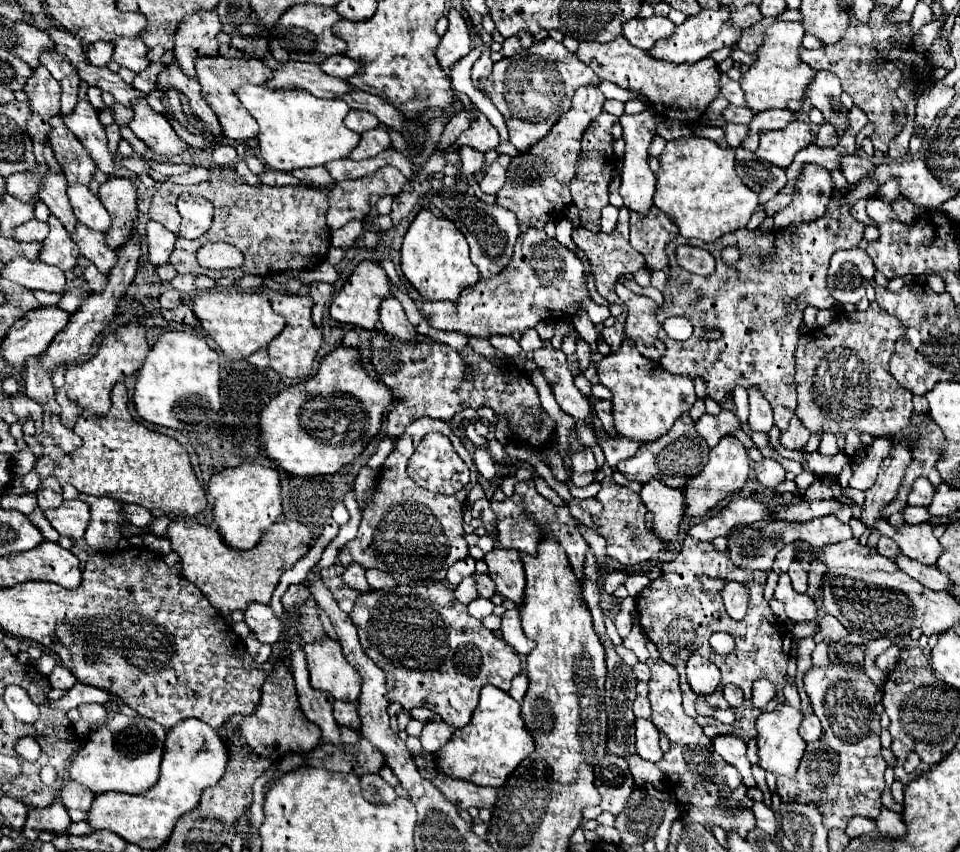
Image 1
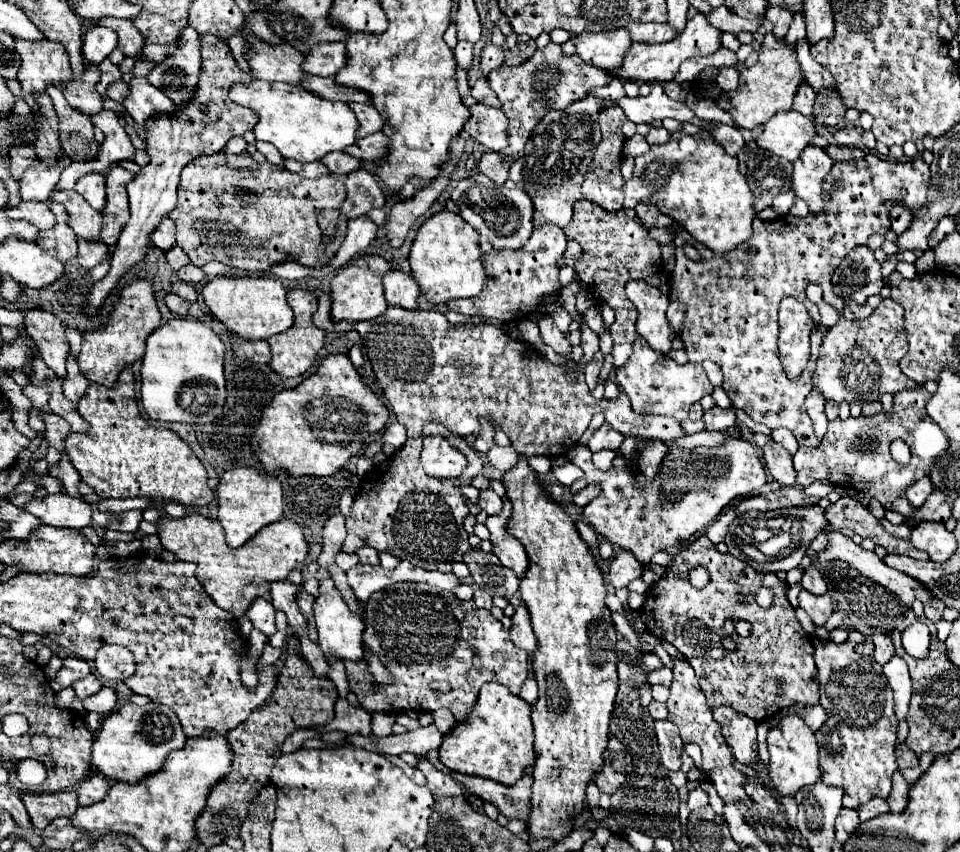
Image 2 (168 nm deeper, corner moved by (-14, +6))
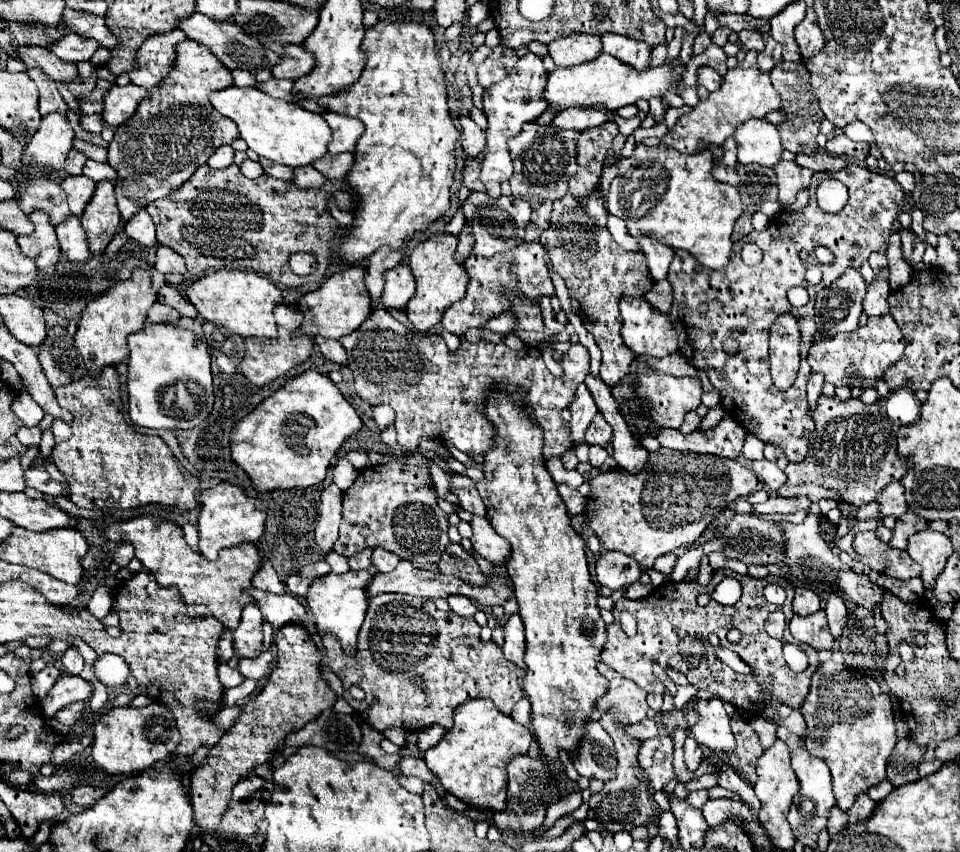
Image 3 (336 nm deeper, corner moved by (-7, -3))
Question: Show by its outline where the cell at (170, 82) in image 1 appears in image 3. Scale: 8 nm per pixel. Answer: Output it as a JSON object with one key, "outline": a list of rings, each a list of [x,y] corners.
{"outline":[[[181,29],[147,37],[141,49],[137,51],[137,69],[129,71],[131,83],[143,85],[147,91],[151,91],[161,79],[171,73],[175,63],[175,47],[179,41],[185,39],[187,35]]]}

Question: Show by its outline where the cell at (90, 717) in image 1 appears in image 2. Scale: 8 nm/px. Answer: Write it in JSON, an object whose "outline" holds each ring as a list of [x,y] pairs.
{"outline":[[[102,688],[98,694],[84,700],[84,710],[96,712],[100,716],[106,716],[116,706],[116,692],[112,688]]]}

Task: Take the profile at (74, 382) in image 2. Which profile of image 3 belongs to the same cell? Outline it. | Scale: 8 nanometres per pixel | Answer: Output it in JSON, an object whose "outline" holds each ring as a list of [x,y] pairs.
{"outline":[[[47,325],[47,337],[45,345],[39,349],[39,361],[51,387],[67,385],[83,377],[87,371],[77,347],[73,345],[73,337],[61,325]]]}

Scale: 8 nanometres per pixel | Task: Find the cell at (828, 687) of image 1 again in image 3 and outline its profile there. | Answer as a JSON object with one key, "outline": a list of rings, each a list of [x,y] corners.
{"outline":[[[825,661],[813,673],[809,697],[805,697],[805,701],[801,703],[801,713],[807,721],[805,745],[813,755],[825,759],[825,763],[829,765],[837,805],[841,807],[841,811],[847,811],[853,805],[853,801],[859,793],[867,791],[871,785],[877,785],[877,783],[885,781],[887,757],[891,755],[891,751],[897,743],[891,699],[881,691],[877,681],[871,679],[869,675],[865,675],[857,669],[849,669],[843,663],[837,665],[833,661]]]}

